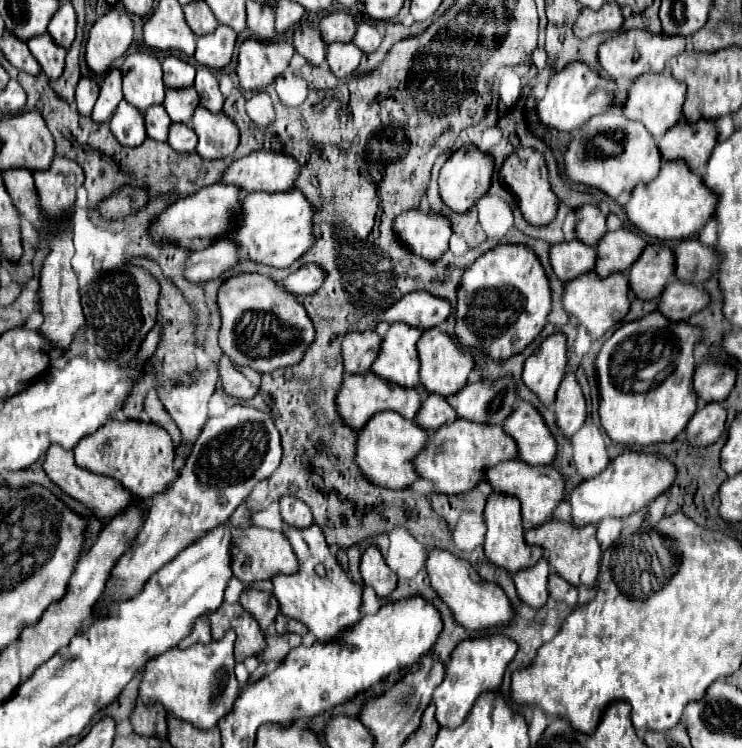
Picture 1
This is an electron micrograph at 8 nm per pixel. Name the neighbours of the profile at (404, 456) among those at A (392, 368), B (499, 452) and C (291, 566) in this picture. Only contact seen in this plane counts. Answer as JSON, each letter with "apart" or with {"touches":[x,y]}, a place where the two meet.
{"A":"apart","B":{"touches":[416,455]},"C":"apart"}

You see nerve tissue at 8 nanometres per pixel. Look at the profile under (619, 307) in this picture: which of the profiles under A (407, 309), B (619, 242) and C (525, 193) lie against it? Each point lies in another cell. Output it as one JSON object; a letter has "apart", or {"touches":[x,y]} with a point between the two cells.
{"A":"apart","B":{"touches":[608,275]},"C":"apart"}

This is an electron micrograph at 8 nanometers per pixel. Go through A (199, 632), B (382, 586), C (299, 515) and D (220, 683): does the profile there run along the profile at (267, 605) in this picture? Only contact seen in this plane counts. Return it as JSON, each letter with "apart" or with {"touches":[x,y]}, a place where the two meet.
{"A":"apart","B":"apart","C":"apart","D":"apart"}

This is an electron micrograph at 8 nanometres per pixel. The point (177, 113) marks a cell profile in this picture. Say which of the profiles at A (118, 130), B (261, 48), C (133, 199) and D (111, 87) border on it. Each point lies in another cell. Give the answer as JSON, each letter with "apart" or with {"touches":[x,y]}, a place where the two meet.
{"A":"apart","B":"apart","C":"apart","D":"apart"}

